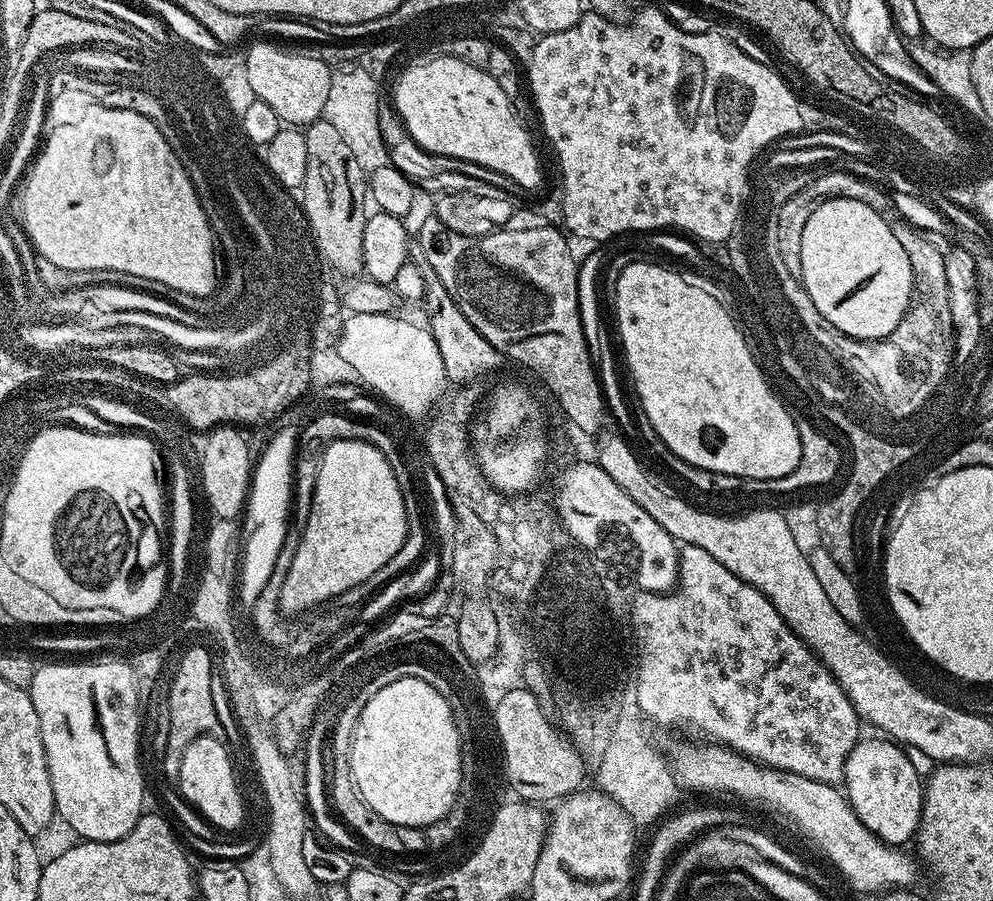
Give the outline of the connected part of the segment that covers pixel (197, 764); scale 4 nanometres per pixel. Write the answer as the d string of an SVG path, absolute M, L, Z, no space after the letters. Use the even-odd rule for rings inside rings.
M203 736L182 754L182 770L178 787L179 795L192 803L200 815L205 816L216 828L236 830L241 827L246 807L237 784L237 769L232 769L232 760L228 757L229 745L224 740L215 740L213 736Z

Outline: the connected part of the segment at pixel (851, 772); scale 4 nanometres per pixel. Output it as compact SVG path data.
M888 738L880 740L861 739L850 750L844 767L842 791L847 796L854 814L884 844L904 846L915 837L920 825L924 805L922 773L914 770L907 751L899 743Z

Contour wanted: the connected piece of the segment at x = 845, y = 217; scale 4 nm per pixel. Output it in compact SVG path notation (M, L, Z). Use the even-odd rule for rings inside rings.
M850 198L823 200L812 211L810 218L806 218L806 226L802 230L801 274L799 279L802 281L804 289L810 294L810 302L814 302L814 306L818 306L818 314L822 314L822 318L826 318L826 322L832 324L832 327L837 328L842 334L853 336L859 340L884 340L887 338L894 330L894 326L898 326L898 322L902 322L908 305L913 299L914 283L910 270L910 258L906 258L906 250L902 250L902 242L898 242L898 238L894 238L894 230L890 230L890 226L886 226L886 222L882 222L882 218L878 214L874 214L874 210L870 210L870 206L866 206L862 202L854 202Z

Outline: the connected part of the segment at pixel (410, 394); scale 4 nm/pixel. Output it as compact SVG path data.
M379 312L378 314L352 314L343 321L339 336L338 351L346 362L350 362L358 370L360 382L370 384L381 392L387 402L401 417L424 416L440 400L444 392L446 377L442 354L439 353L438 342L423 323L415 324L412 320L399 320L396 314Z

